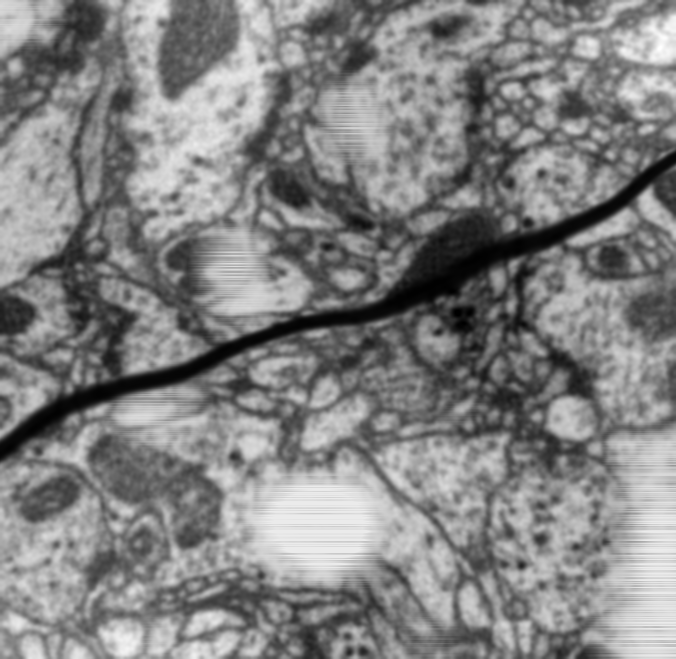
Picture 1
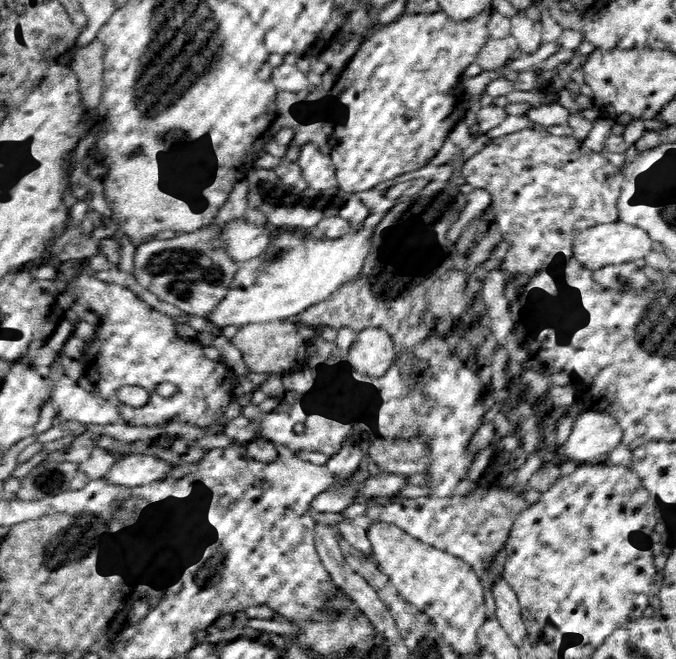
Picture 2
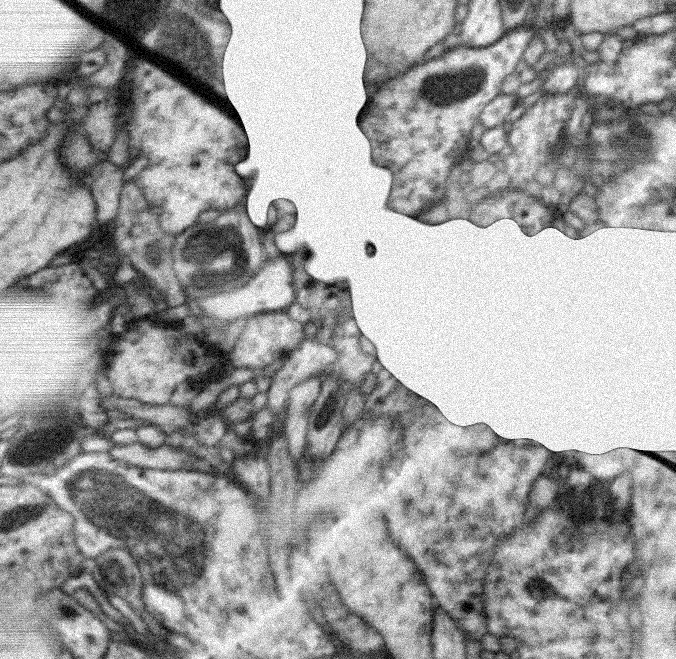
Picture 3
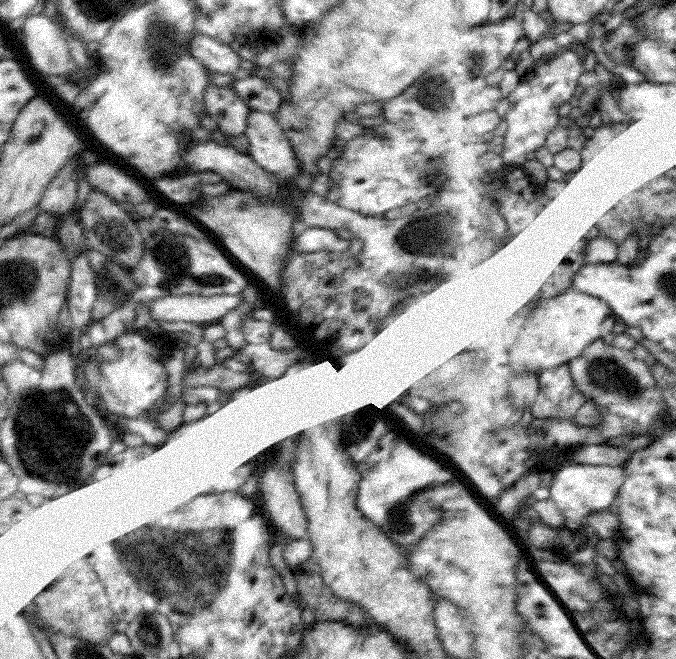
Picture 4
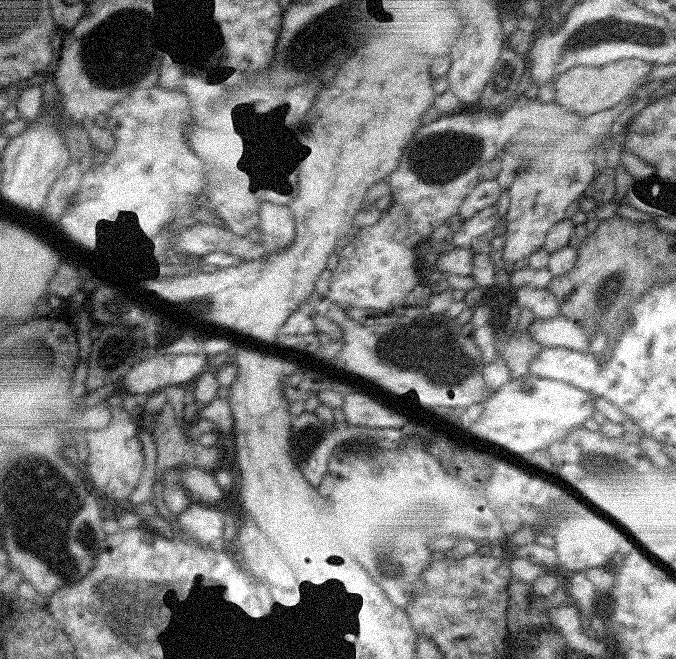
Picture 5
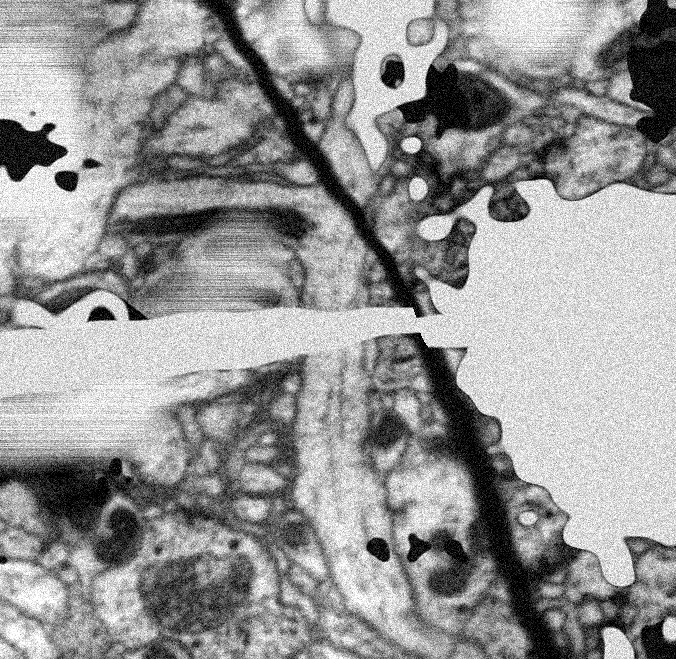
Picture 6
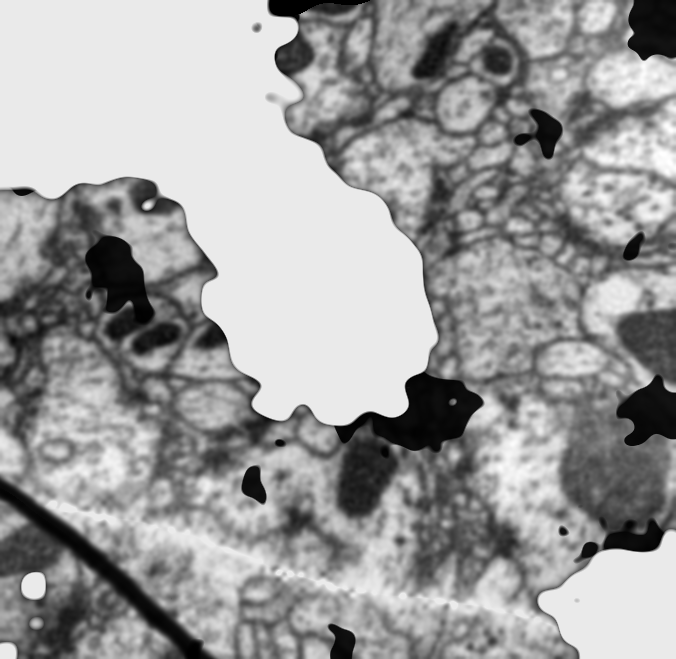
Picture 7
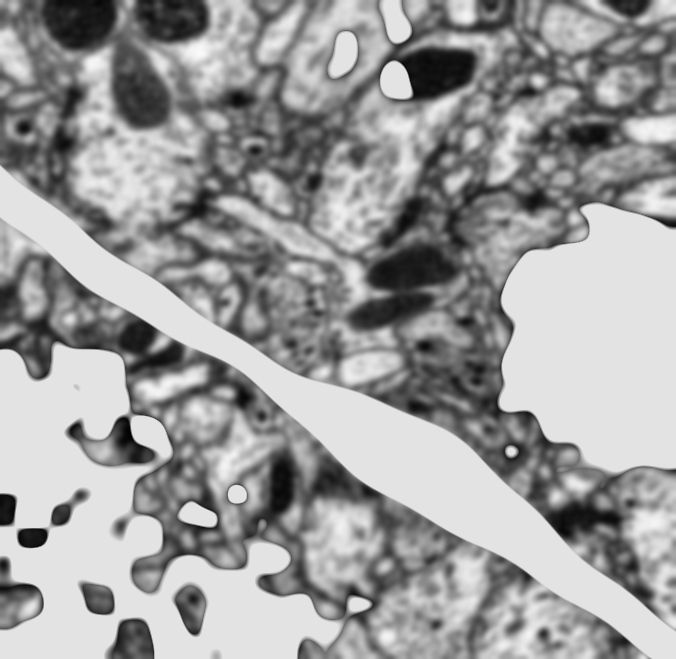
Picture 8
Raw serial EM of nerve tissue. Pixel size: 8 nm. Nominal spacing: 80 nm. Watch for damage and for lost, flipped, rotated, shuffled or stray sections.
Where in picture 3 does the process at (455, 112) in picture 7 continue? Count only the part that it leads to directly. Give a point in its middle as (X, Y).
(483, 25)

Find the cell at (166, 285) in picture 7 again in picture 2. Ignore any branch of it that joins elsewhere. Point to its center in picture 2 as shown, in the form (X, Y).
(244, 242)

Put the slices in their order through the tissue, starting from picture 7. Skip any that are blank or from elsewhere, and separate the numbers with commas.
7, 2, 1, 3, 8, 4, 5, 6

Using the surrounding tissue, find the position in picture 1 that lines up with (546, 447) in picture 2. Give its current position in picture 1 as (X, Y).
(518, 417)

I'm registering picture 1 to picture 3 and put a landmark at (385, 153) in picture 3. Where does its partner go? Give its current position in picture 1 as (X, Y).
(391, 110)

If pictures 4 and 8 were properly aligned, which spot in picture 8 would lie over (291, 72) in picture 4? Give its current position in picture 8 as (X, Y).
(268, 120)

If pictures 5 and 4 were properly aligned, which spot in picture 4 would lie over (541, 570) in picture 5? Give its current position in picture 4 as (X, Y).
(540, 521)

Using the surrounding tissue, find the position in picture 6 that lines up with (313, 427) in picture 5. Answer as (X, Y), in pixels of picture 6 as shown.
(393, 426)

